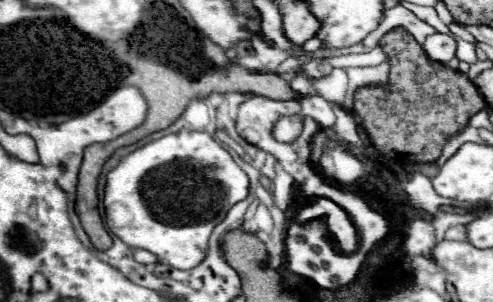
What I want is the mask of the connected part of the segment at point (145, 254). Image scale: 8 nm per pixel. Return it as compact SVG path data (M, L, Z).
M182 128L120 158L106 174L104 212L112 234L130 248L144 248L134 250L136 262L146 266L162 262L190 270L204 260L212 228L246 196L248 176L222 144L206 132Z

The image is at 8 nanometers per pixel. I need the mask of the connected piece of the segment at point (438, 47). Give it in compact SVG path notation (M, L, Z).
M432 34L426 38L426 42L422 44L426 56L432 62L440 62L440 64L448 64L454 54L456 54L456 40L448 34Z

